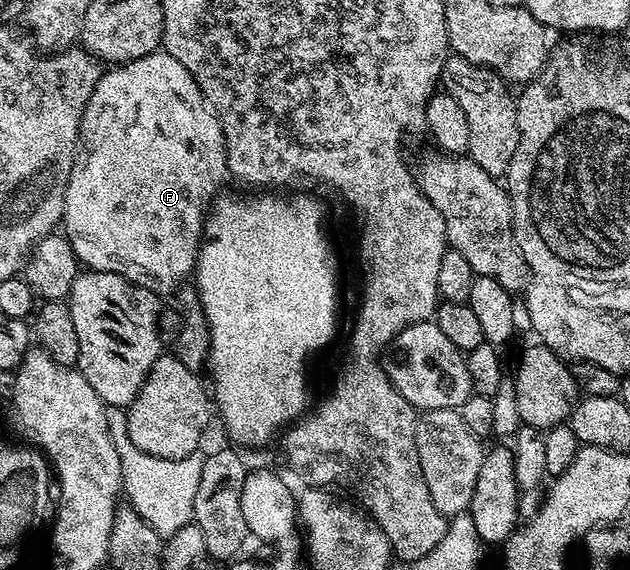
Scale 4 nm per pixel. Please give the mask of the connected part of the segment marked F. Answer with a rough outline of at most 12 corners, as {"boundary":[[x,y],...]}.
{"boundary":[[157,52],[103,71],[62,233],[167,296],[228,149]]}

